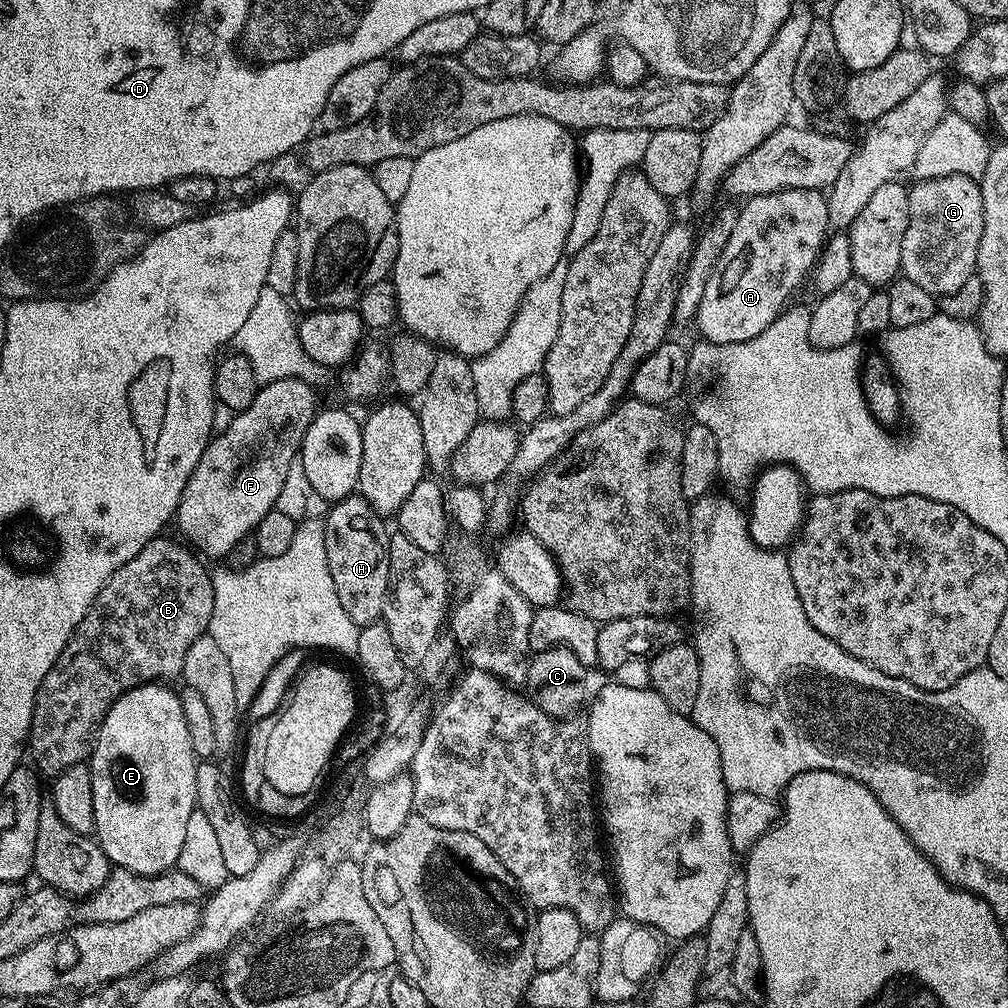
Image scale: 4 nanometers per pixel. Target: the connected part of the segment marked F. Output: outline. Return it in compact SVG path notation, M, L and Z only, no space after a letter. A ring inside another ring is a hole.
M297 376L263 385L254 402L250 402L246 410L235 413L230 426L217 431L209 440L202 458L198 458L198 466L194 466L194 474L190 474L190 482L186 482L186 490L182 490L174 517L175 527L180 527L181 534L185 536L183 539L197 553L205 557L227 557L228 552L234 550L242 538L253 535L262 518L275 509L278 494L284 492L286 474L297 463L308 424L318 411L316 392L312 387L309 381L300 380Z

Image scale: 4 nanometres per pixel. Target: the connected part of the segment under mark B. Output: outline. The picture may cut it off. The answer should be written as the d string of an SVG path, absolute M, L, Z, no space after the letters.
M164 539L146 542L141 552L134 554L126 566L119 568L105 582L98 598L94 598L90 610L86 610L82 622L78 622L66 642L58 662L54 662L50 674L42 678L26 745L41 773L55 774L75 764L85 763L93 751L96 732L112 703L123 692L129 692L139 684L172 682L168 680L175 676L177 679L184 671L186 650L194 646L199 636L208 632L214 610L212 572L204 569L205 561L191 547Z

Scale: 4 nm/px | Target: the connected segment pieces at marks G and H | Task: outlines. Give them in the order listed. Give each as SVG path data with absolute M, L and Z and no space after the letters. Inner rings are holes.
M943 176L929 180L916 180L908 188L910 214L906 222L906 234L902 234L902 258L900 272L903 279L918 282L922 290L937 298L954 294L962 287L962 282L976 272L978 246L982 242L982 194L979 183L970 176Z
M359 494L335 501L323 517L323 522L330 578L334 578L334 590L338 590L338 602L342 602L342 610L350 614L359 629L377 623L383 617L388 601L390 528L384 525L387 523Z

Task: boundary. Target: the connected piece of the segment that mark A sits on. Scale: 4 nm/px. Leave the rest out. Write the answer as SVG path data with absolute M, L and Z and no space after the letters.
M787 188L753 196L743 204L744 208L739 209L738 226L734 226L734 234L730 234L730 242L726 242L726 250L722 250L722 258L718 258L716 269L710 274L710 282L706 282L702 306L698 306L694 321L695 327L700 327L699 335L715 344L737 344L762 334L762 330L789 307L788 296L794 295L796 287L809 279L830 232L827 199L816 190Z

